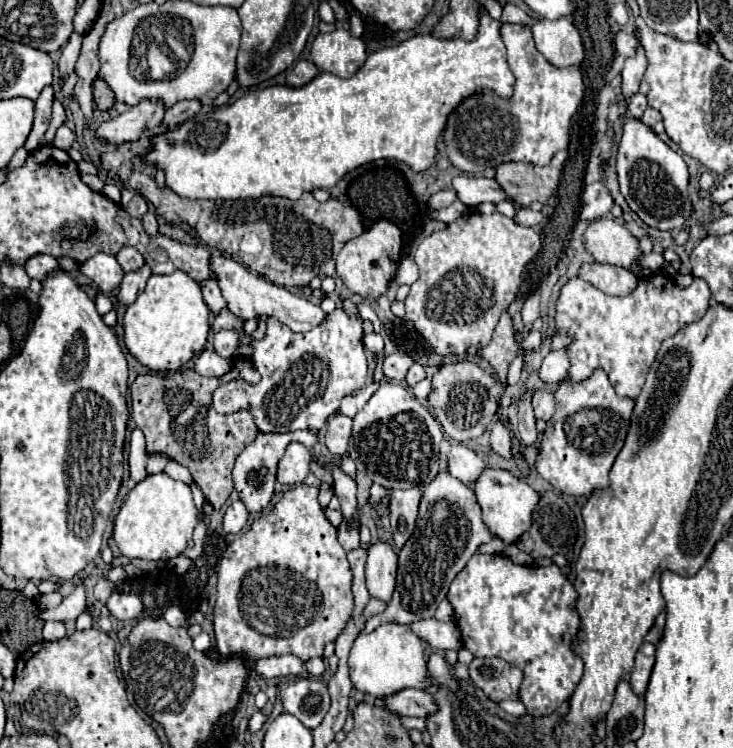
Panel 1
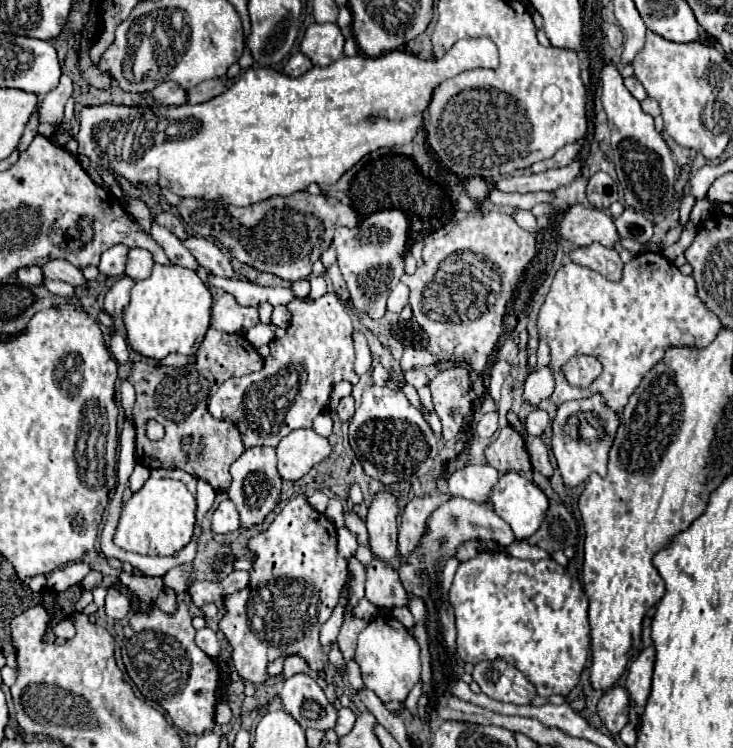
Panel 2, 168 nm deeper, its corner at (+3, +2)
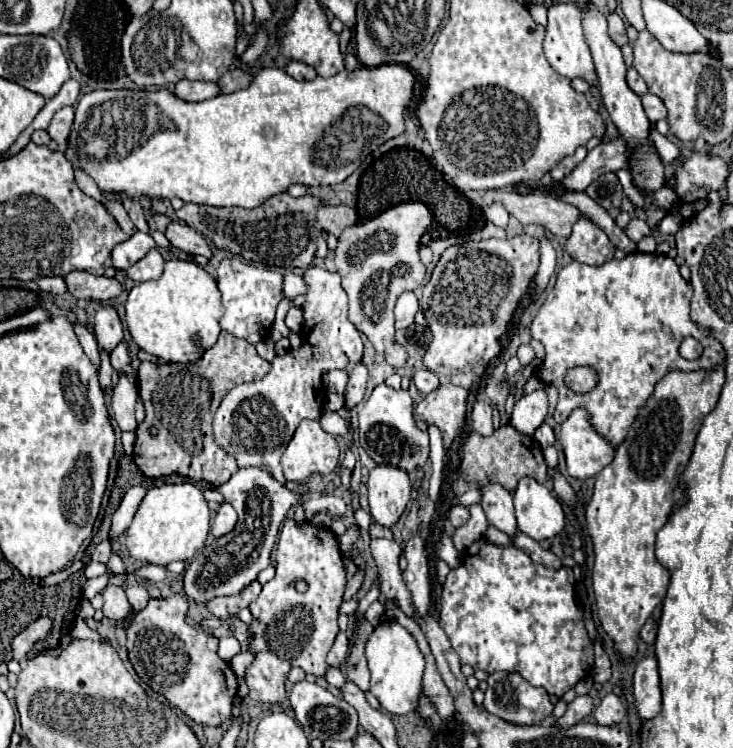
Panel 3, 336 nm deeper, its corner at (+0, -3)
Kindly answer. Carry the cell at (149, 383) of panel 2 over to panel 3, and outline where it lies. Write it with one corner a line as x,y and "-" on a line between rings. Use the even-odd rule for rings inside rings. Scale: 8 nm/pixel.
221,331
217,345
195,363
155,365
151,361
141,361
137,385
145,405
145,419
137,427
133,461
143,477
157,479
183,475
193,481
207,481
215,487
227,483
239,467
235,459
213,441
211,421
215,409
219,407
219,399
223,399
229,389
245,381
263,379
269,369
269,361
261,359
251,343
237,339
227,331
-
151,427
157,429
157,435
149,433

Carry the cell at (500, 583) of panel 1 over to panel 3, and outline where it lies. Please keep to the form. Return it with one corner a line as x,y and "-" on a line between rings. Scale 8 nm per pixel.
483,537
473,541
463,553
463,563
449,571
441,593
439,625
447,633
463,665
487,673
519,673
531,685
543,687
549,695
561,697
567,689
575,687
579,679
590,676
594,665
594,650
583,623
583,611
575,601
575,581
569,567
557,571
549,569
535,563
513,543
501,547

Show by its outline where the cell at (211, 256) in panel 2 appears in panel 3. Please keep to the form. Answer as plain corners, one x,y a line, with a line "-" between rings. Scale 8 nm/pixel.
169,223
167,225
167,231
165,231
165,237
171,241
173,247
181,249
181,251
187,251
187,253
195,253
195,255
205,255
205,257
211,257
211,247
209,243
195,231
191,229
189,225
185,223

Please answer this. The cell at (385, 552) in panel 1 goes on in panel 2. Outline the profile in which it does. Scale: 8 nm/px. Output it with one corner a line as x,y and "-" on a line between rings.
378,492
374,496
374,502
368,508
368,546
372,550
374,558
380,558
380,562
388,562
388,566
396,566
398,560
398,506
396,498
390,492

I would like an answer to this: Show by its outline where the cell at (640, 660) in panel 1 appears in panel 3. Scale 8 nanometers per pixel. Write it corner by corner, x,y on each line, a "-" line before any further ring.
645,657
637,663
633,676
633,696
639,717
643,721
653,719
661,711
661,687
657,673
657,659

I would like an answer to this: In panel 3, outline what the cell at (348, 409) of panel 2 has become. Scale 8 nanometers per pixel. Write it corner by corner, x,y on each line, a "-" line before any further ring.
357,363
353,371
349,373
349,383
347,383
347,409
353,409
359,401
363,401
365,395
365,385
367,385
367,367
363,363

